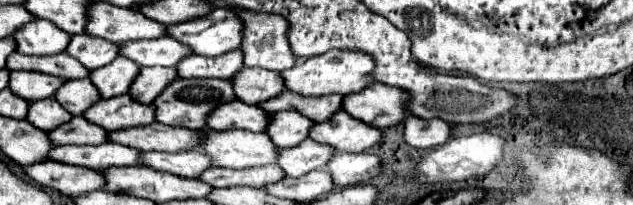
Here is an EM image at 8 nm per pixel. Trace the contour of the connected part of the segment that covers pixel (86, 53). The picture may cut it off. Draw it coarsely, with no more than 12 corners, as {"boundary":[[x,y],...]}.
{"boundary":[[72,37],[66,53],[92,71],[118,57],[110,41]]}

